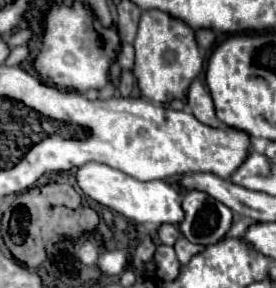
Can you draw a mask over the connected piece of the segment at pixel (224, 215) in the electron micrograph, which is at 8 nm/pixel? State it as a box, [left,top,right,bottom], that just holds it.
[178,190,232,246]

